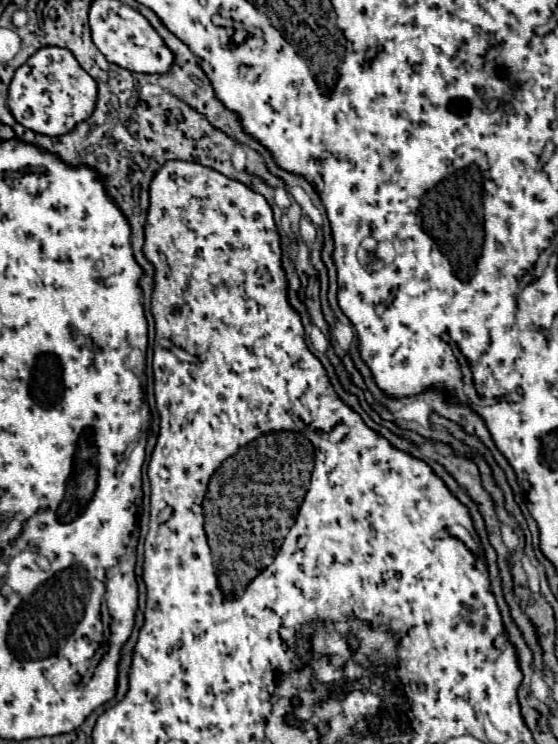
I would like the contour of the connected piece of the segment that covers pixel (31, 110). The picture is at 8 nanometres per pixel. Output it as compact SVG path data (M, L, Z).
M41 47L31 55L31 59L27 59L25 65L21 65L15 71L8 89L7 103L11 115L23 127L47 137L61 137L71 133L75 125L91 117L97 105L95 95L97 95L97 81L79 65L79 61L69 49Z

